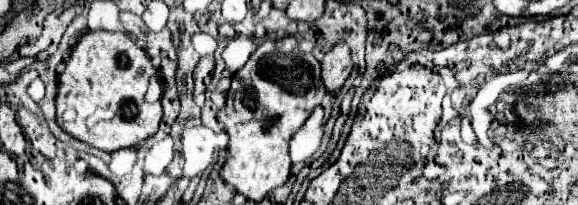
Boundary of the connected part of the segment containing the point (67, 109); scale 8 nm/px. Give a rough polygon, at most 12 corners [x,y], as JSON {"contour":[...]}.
{"contour":[[88,31],[56,121],[114,153],[152,137],[158,69],[126,33]]}

